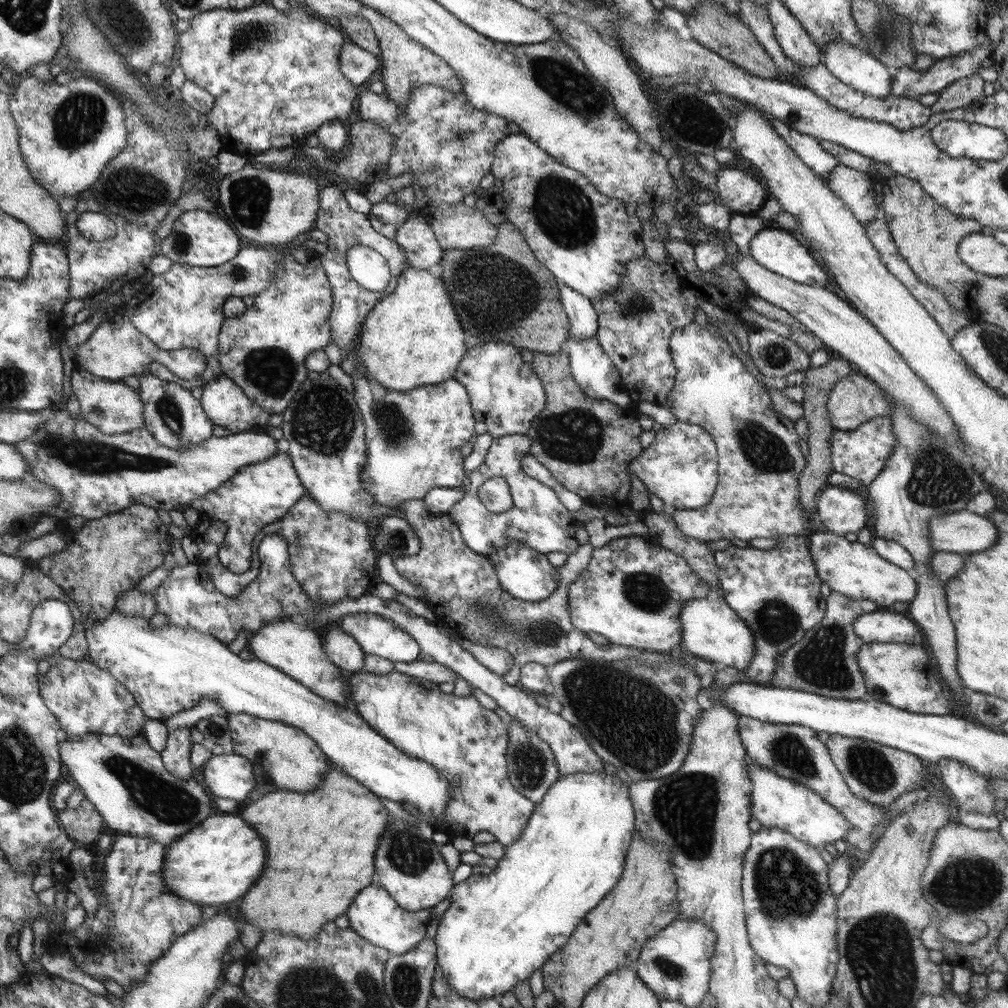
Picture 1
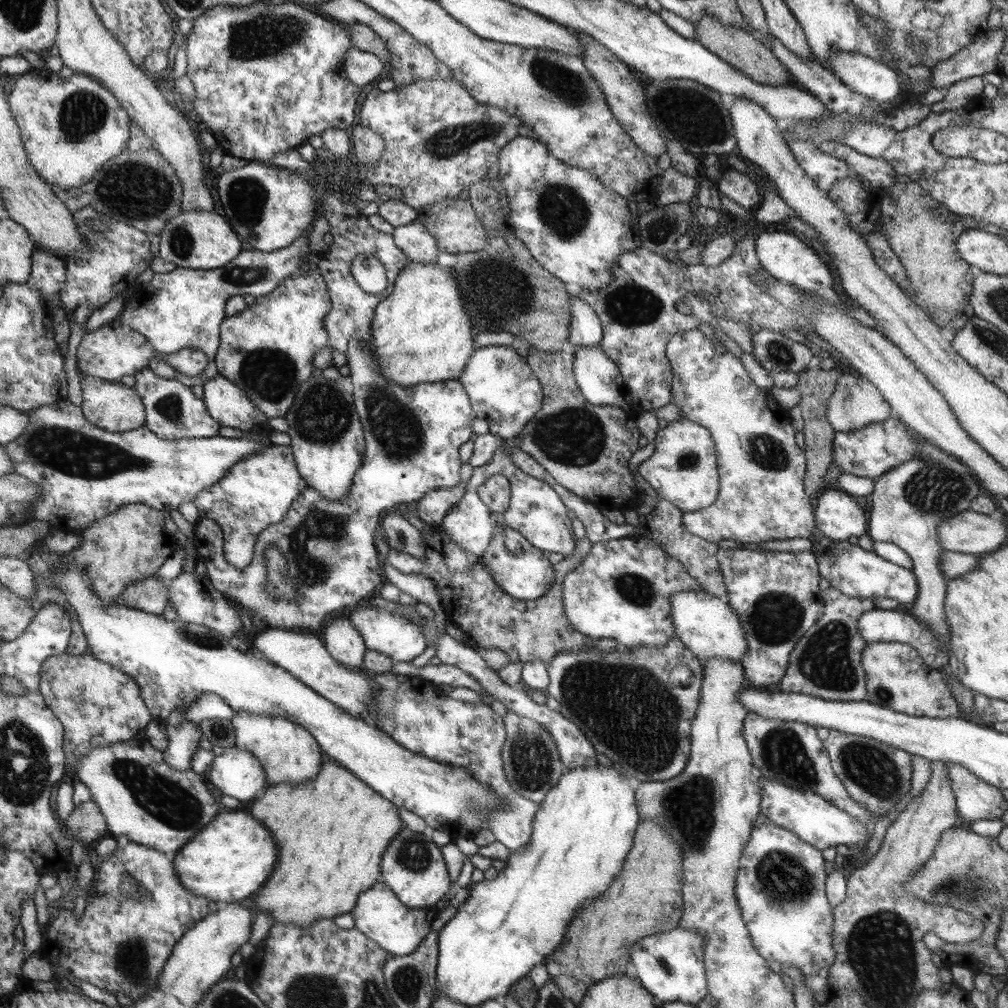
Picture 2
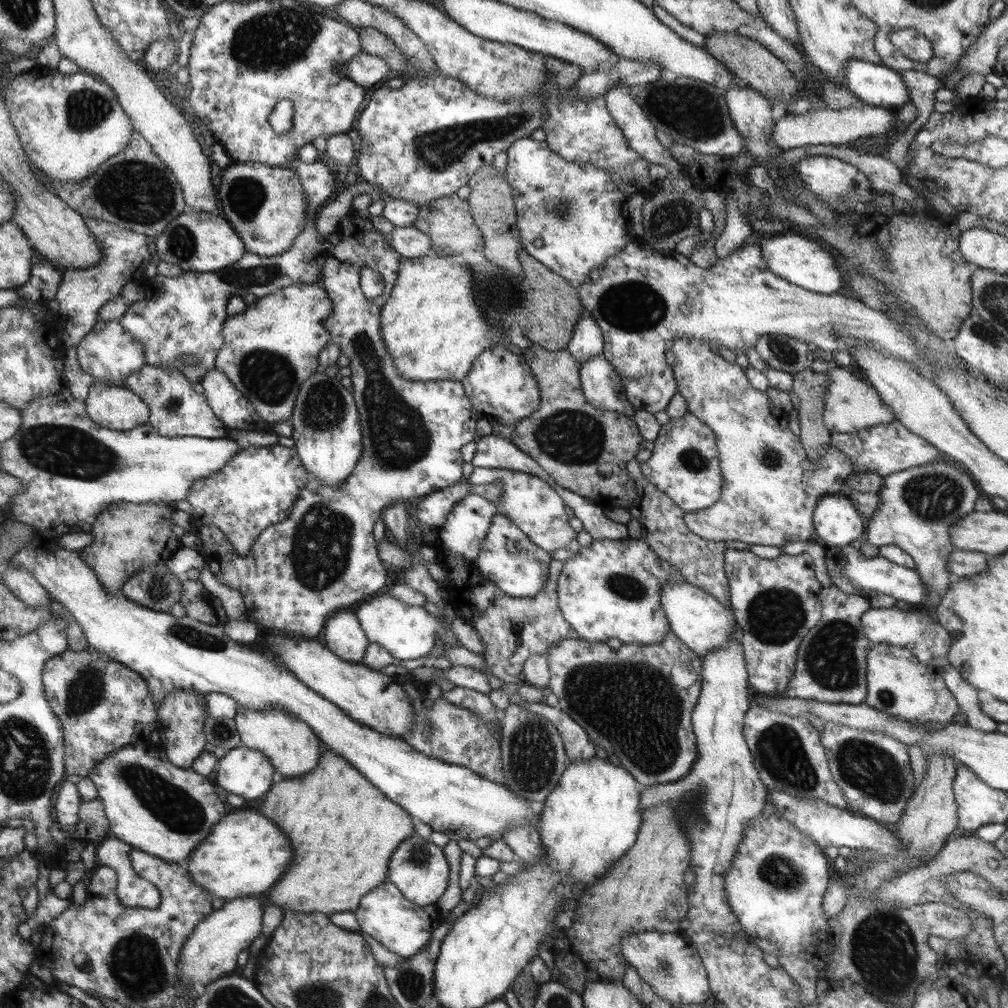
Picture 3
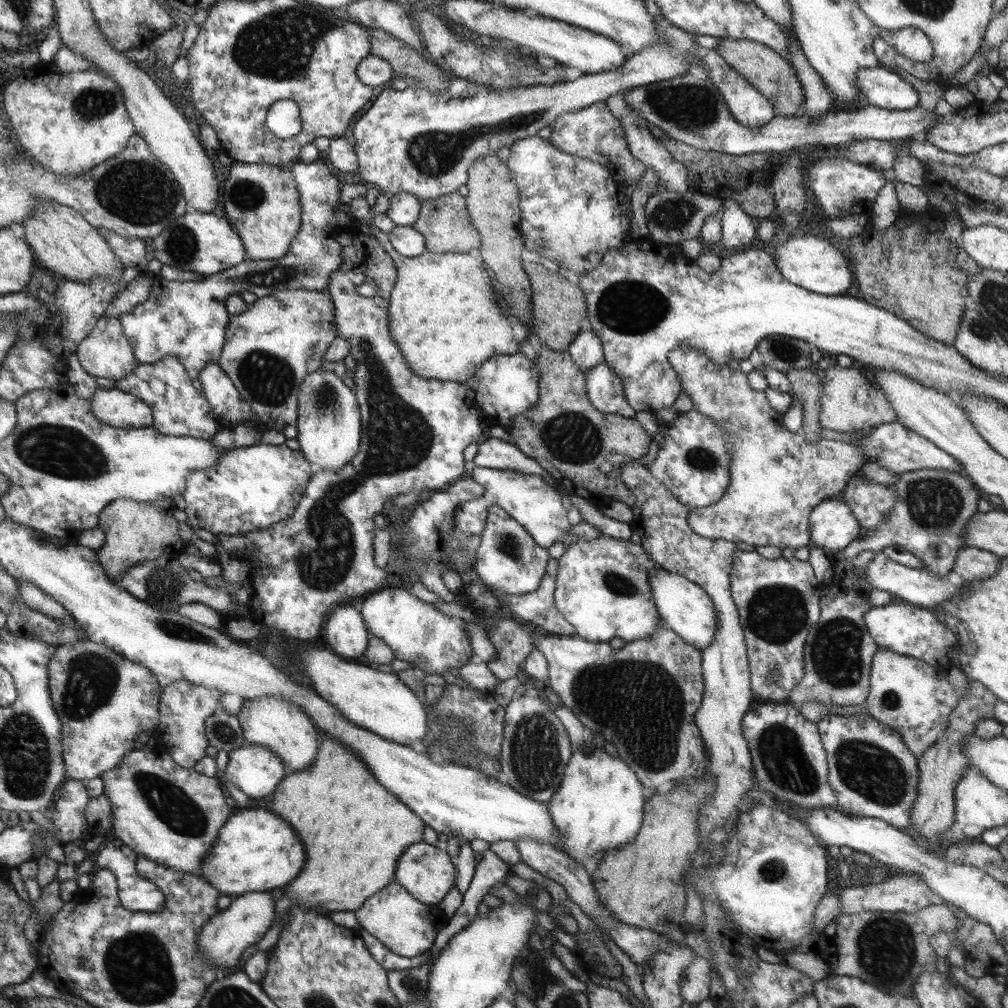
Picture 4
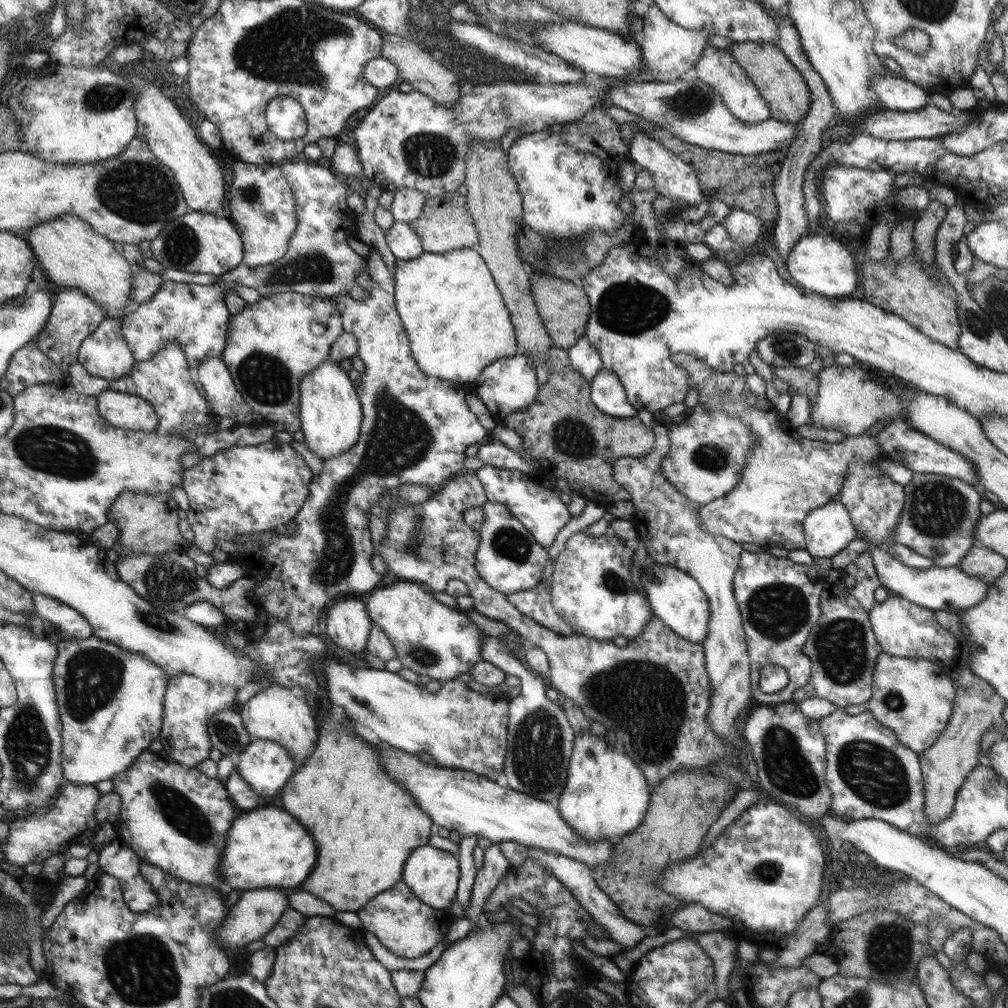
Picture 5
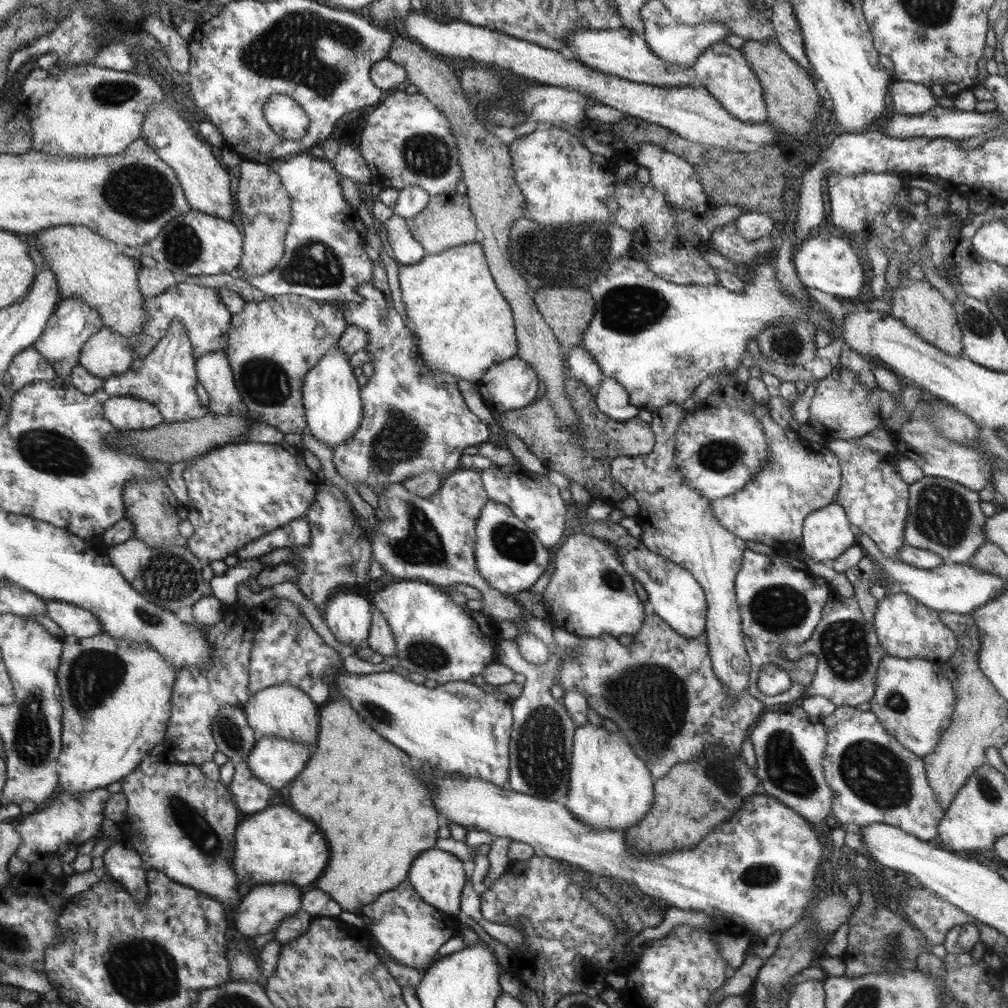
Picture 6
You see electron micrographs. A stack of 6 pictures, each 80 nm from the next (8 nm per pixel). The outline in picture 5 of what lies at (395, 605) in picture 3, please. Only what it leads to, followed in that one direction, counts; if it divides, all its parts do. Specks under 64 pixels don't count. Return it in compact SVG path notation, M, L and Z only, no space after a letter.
M399 581L383 586L366 600L370 620L389 637L397 650L397 657L404 668L430 676L435 680L452 680L458 674L469 672L482 657L483 633L477 624L460 609L440 603L424 584L414 581Z

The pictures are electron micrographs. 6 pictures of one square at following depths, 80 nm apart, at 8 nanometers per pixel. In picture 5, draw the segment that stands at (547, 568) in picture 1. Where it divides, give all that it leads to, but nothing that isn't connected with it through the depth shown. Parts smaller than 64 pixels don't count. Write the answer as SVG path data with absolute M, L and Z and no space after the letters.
M486 501L481 510L484 521L480 527L481 544L476 552L477 572L482 580L507 596L518 591L530 590L540 584L542 570L549 562L547 548L538 544L532 533L500 503Z

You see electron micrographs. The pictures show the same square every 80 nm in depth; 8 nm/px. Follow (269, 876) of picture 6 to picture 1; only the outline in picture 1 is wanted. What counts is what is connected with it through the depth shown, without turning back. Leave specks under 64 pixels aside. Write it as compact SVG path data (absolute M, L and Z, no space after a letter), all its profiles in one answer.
M214 813L200 826L167 846L164 883L168 891L200 906L240 900L264 868L266 852L262 838L241 815Z

